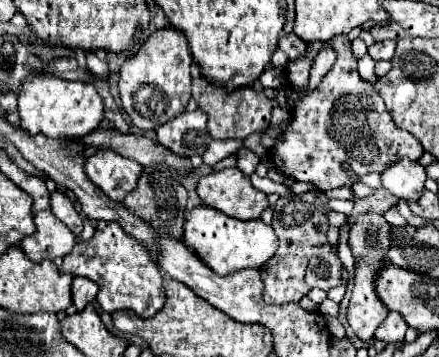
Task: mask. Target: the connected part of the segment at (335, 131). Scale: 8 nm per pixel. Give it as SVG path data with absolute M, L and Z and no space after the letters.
M337 36L329 44L309 44L309 50L299 60L289 60L285 66L285 78L293 88L305 88L309 84L309 70L321 48L331 48L337 52L337 60L325 74L321 84L305 94L301 102L291 110L291 120L281 136L281 140L271 150L271 162L275 168L299 182L311 182L319 190L331 190L347 186L351 182L343 164L349 164L353 176L363 176L369 172L383 172L401 158L419 160L423 154L421 142L405 130L399 130L381 96L373 84L365 82L357 74L357 60L351 56L351 44L347 36Z

